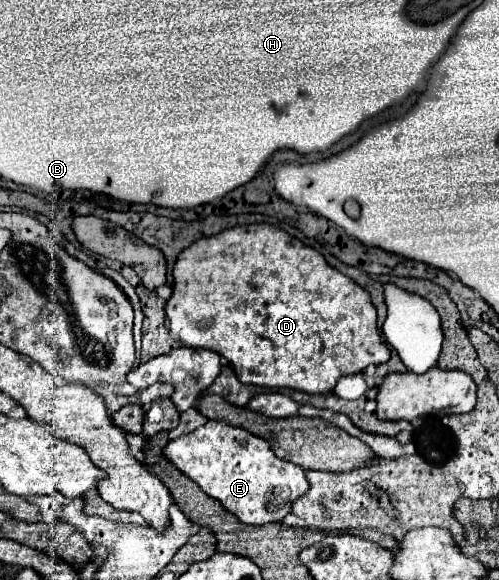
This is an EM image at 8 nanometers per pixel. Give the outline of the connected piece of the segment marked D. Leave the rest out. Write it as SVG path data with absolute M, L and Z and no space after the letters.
M271 224L235 226L229 230L223 230L215 236L201 238L177 256L177 264L173 268L173 278L175 278L173 296L167 300L167 306L165 306L171 334L177 336L181 340L181 344L185 344L189 348L209 348L209 350L221 354L223 358L227 358L231 362L237 378L243 384L257 384L257 386L267 386L267 388L293 388L293 390L301 390L307 394L329 394L329 392L333 392L339 378L363 372L369 364L379 366L389 360L389 348L383 344L383 340L377 332L377 314L375 314L375 306L371 304L369 292L365 292L349 276L331 268L315 248L305 246L301 240L289 236L287 232L283 232L277 226L271 226Z

